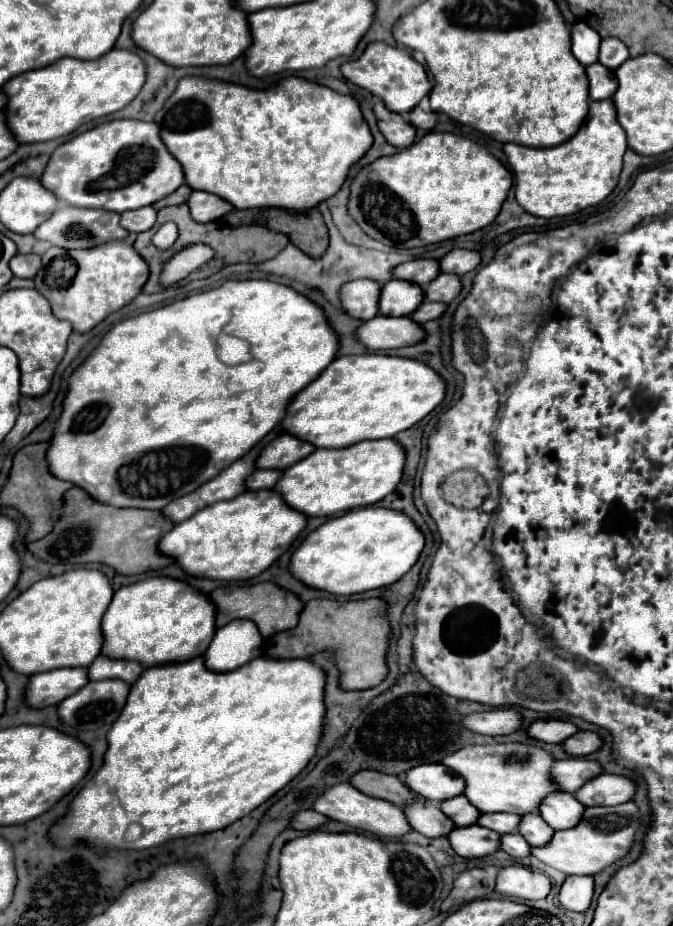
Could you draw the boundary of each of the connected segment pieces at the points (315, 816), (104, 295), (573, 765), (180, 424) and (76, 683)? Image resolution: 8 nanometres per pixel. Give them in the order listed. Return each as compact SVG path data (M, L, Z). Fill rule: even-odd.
M300 811L292 819L292 829L314 831L314 829L320 829L322 825L326 825L326 823L328 823L328 819L322 813L316 813L316 811Z
M130 233L124 241L112 241L92 249L74 249L68 253L66 249L50 247L42 255L42 267L34 281L38 293L50 301L52 313L58 319L70 321L76 333L86 333L110 313L128 305L148 279L148 265L134 251L134 239L136 235Z
M570 757L566 761L556 761L552 767L554 783L568 793L576 793L576 789L580 789L584 781L590 781L600 773L602 773L602 765L586 757Z
M250 279L250 281L226 281L224 285L204 291L192 297L186 297L182 301L174 301L170 305L164 305L156 311L150 313L140 313L136 317L124 319L118 325L114 325L106 337L100 341L100 345L94 349L94 353L72 373L70 377L70 391L64 399L64 413L56 425L52 445L48 449L48 463L50 471L64 479L70 481L84 491L92 493L92 497L104 505L114 505L114 507L138 507L138 509L164 509L172 499L182 497L196 487L200 487L204 481L210 481L216 477L222 469L232 465L232 461L240 459L244 453L248 453L258 441L262 441L274 427L278 427L288 413L288 405L294 399L298 391L302 391L308 383L312 383L336 357L340 349L340 339L338 333L330 327L326 321L324 311L314 305L310 299L302 297L290 287L278 285L268 279ZM220 333L234 335L240 339L246 339L250 343L252 359L248 363L240 365L224 365L216 357L216 337Z
M88 667L54 669L52 673L38 673L30 677L26 699L32 707L48 707L58 701L64 701L64 697L70 697L86 683Z

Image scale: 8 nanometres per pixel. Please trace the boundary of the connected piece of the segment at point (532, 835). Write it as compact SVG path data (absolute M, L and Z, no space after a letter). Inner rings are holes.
M536 813L524 815L518 831L532 847L548 845L548 841L552 841L552 833L554 833L552 827L548 827L546 821L540 815L536 815Z

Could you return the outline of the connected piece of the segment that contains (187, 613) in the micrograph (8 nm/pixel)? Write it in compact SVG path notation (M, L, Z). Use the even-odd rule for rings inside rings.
M148 577L138 583L126 585L114 593L110 607L102 617L102 627L104 655L136 659L144 667L162 665L170 661L188 661L192 657L204 655L204 649L208 649L208 645L212 643L212 635L216 633L216 607L202 591L190 587L186 581L172 577Z

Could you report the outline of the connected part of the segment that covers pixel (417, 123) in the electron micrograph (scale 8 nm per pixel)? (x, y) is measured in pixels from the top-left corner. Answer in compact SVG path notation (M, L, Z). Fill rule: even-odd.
M414 107L412 111L408 111L408 115L406 115L406 119L414 125L414 127L418 127L418 129L424 129L424 131L430 131L430 129L434 129L434 125L438 123L438 113L434 113L434 111L422 111L420 107Z

